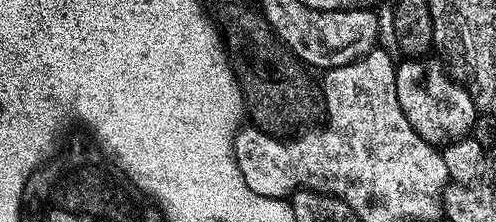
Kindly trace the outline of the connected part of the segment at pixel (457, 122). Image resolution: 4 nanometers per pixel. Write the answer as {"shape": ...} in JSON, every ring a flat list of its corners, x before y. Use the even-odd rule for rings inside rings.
{"shape":[[407,57,395,68,397,81,397,101,401,101,401,113,409,117,409,125,425,140,426,143,445,145,453,139,464,138,474,128,477,112,475,102,460,83,454,79,442,58,434,57]]}

